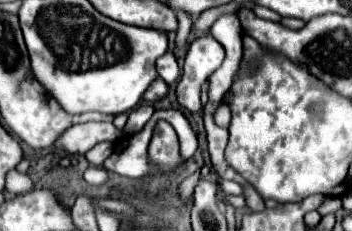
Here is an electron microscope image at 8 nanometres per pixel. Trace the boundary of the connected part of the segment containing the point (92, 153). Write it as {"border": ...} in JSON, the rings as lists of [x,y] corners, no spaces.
{"border":[[[108,141],[98,143],[98,145],[94,145],[94,147],[86,153],[86,159],[88,159],[88,163],[92,163],[92,165],[96,165],[96,167],[102,167],[104,159],[112,153],[112,149],[114,149],[114,145],[108,143]]]}

